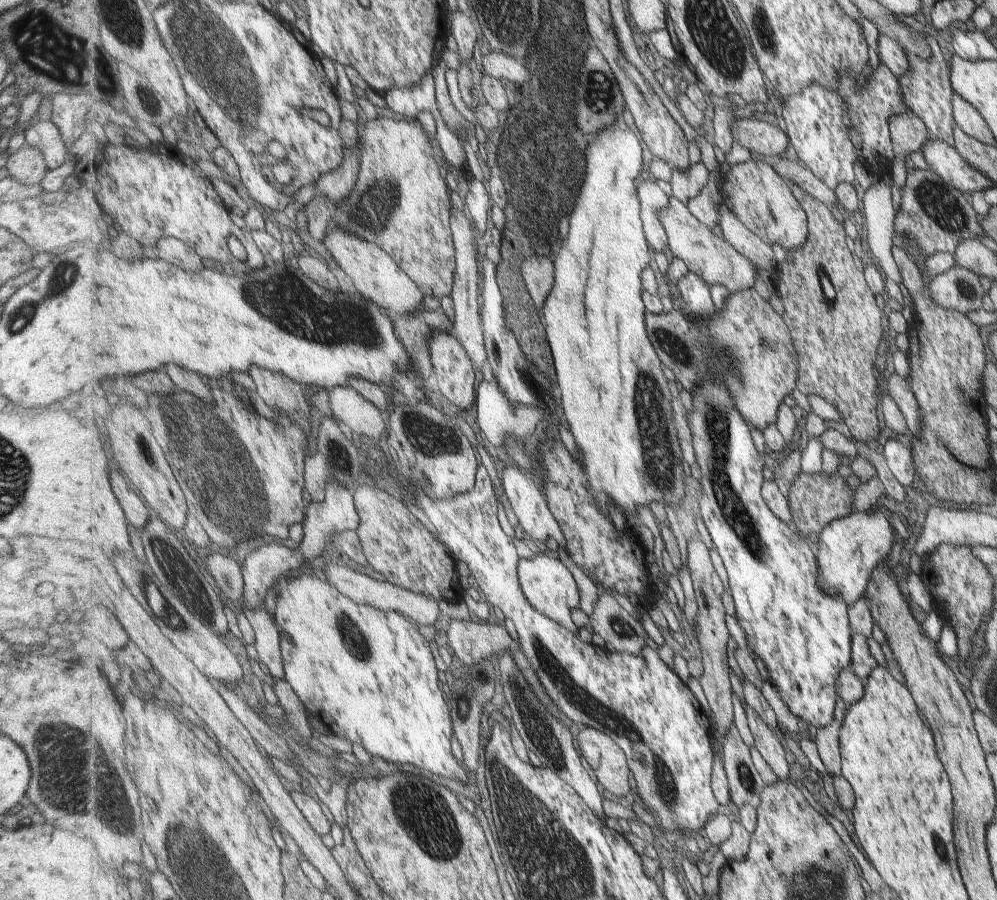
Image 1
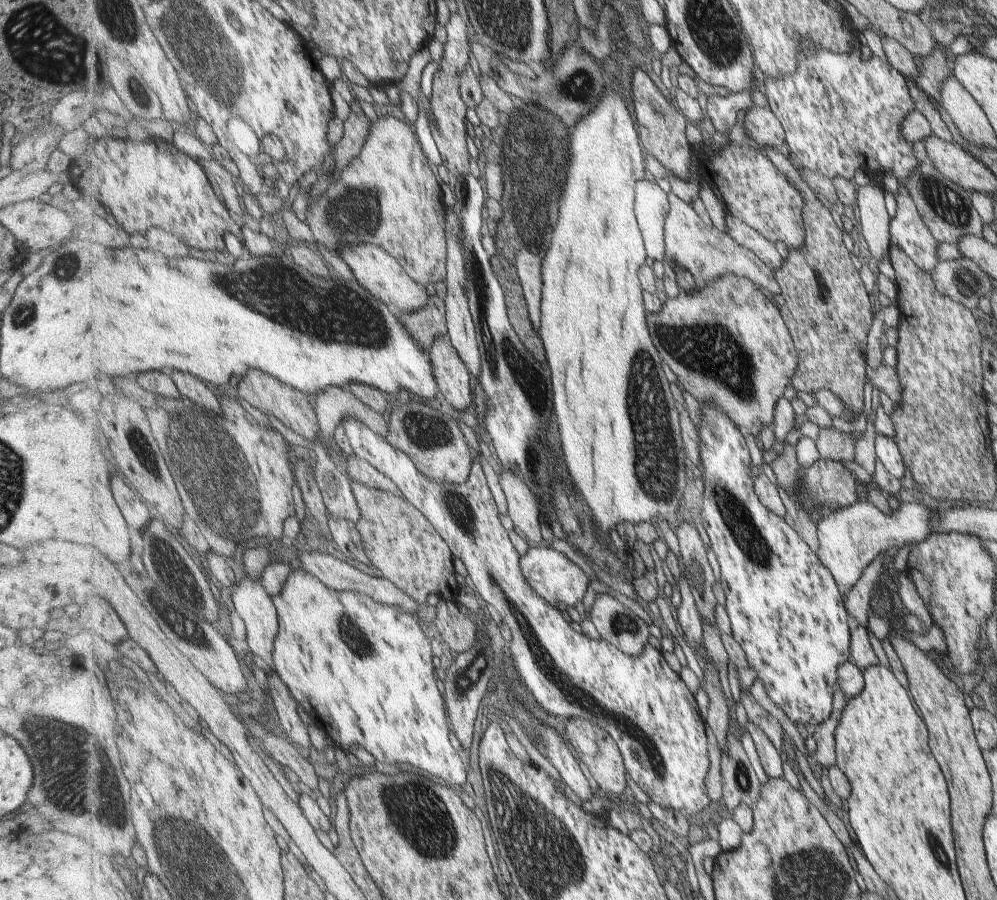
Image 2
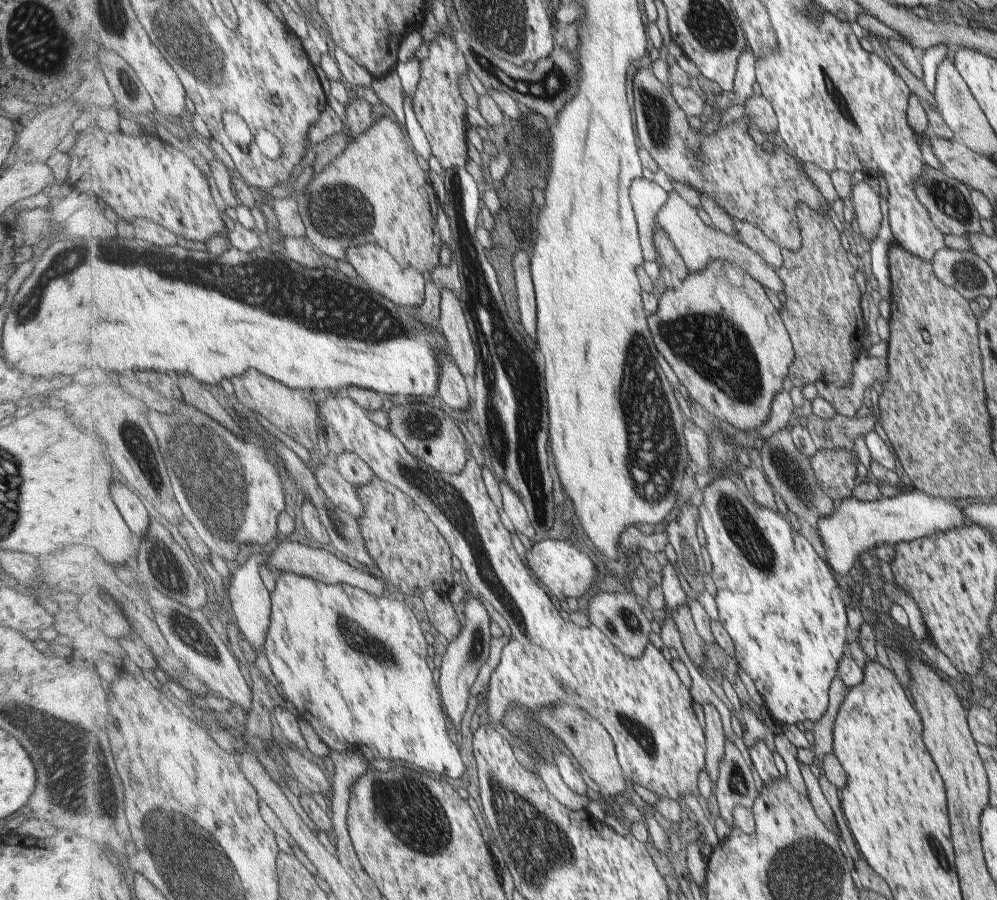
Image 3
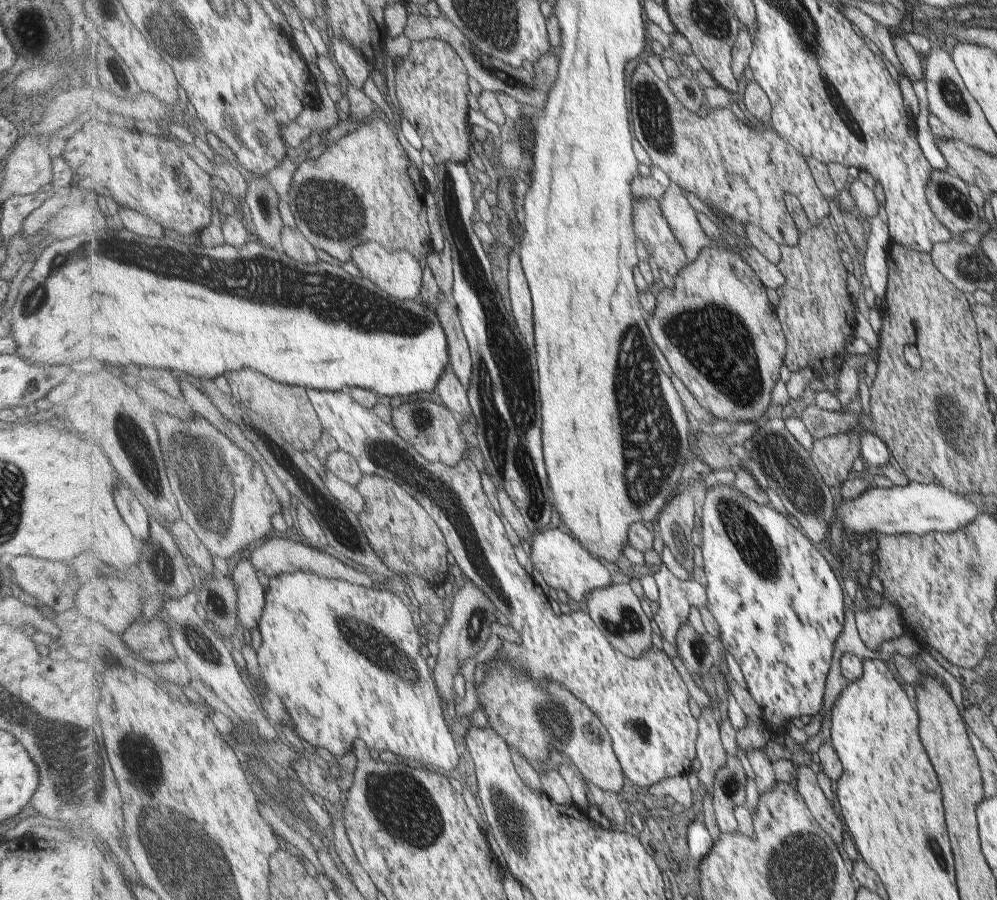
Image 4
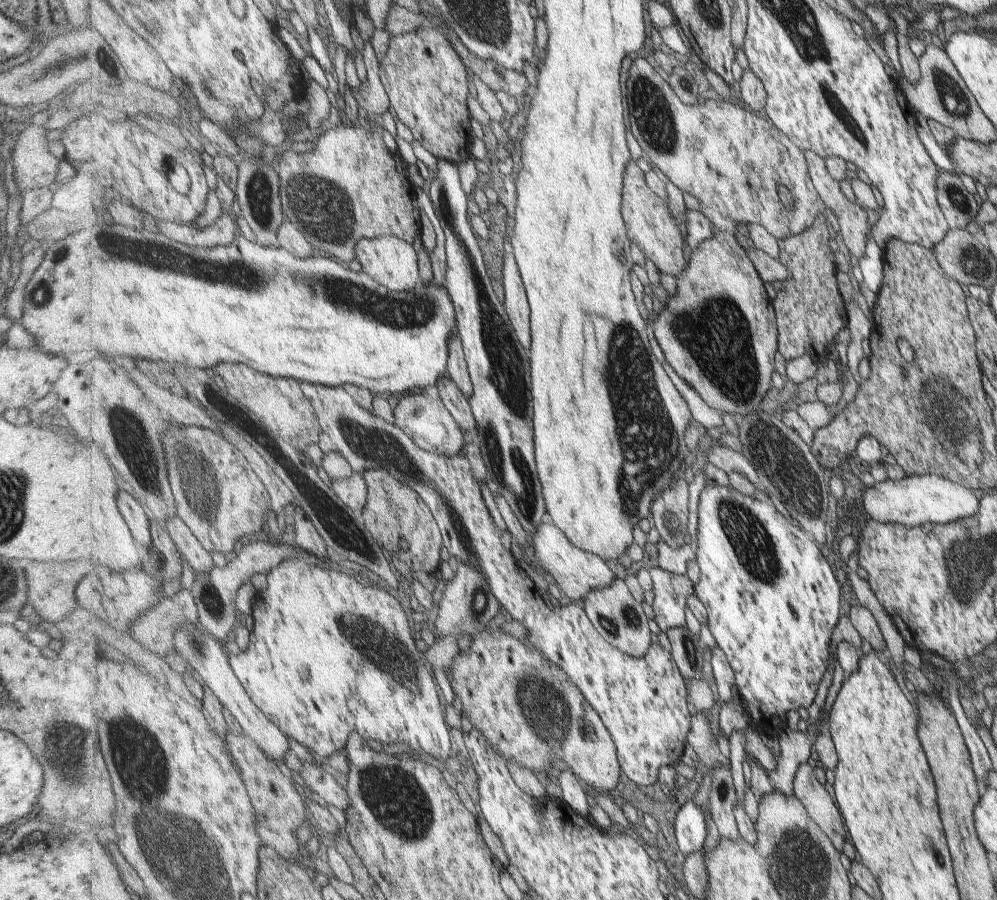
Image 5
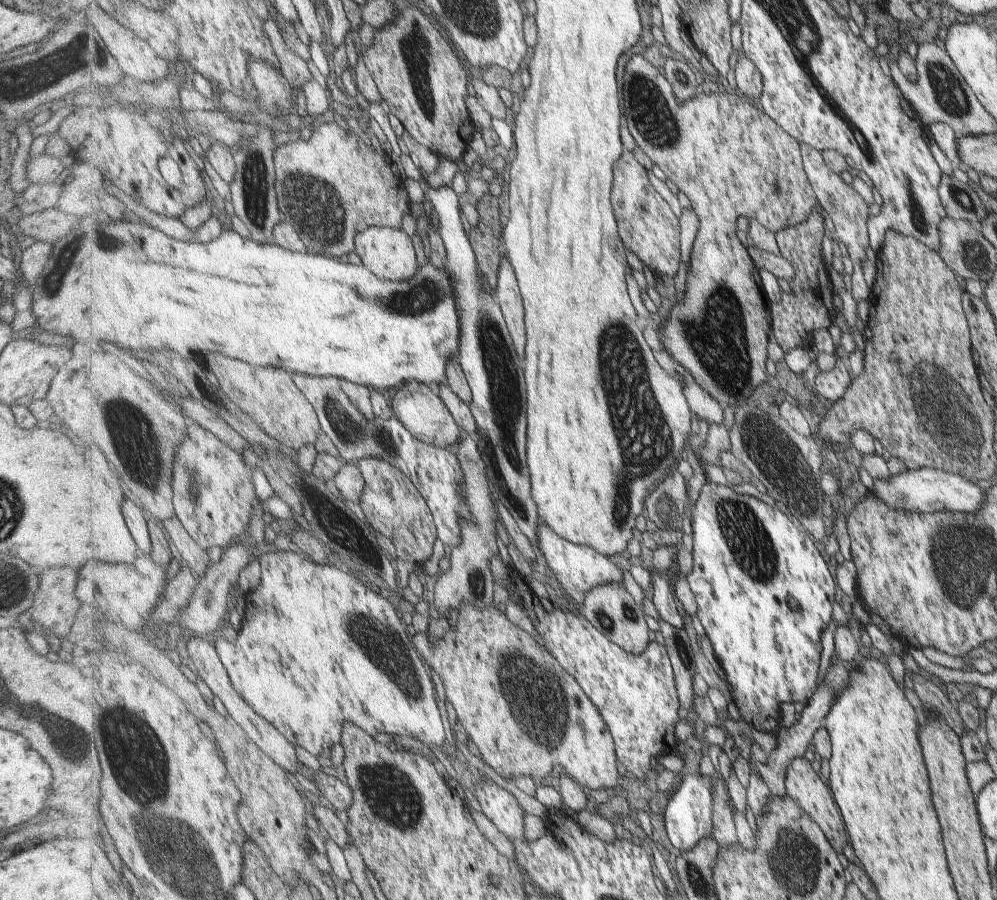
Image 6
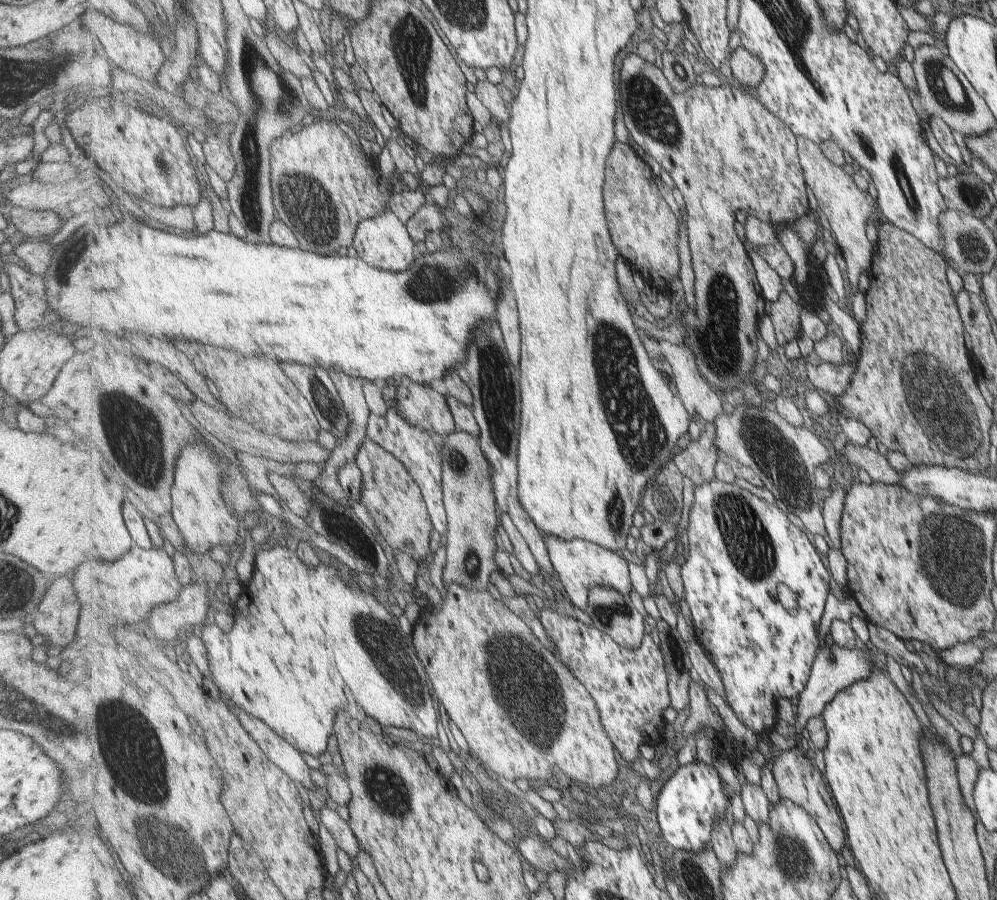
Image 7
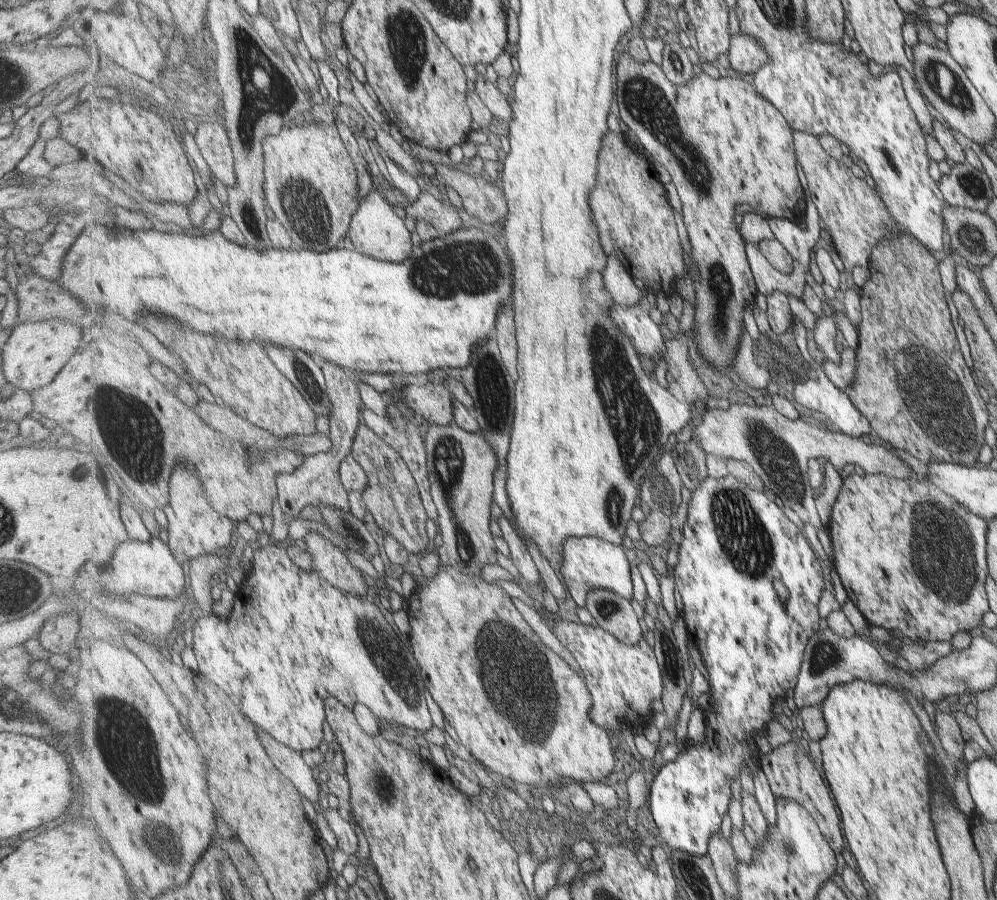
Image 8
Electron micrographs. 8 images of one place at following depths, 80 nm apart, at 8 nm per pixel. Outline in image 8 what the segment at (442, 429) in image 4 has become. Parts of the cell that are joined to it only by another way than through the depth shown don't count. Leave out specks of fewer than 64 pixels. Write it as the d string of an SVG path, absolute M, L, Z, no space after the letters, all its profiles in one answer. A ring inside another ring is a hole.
M427 382L422 386L407 385L402 391L405 403L411 406L421 422L441 426L454 423L455 399L451 392L444 388L442 382L440 385L434 382Z

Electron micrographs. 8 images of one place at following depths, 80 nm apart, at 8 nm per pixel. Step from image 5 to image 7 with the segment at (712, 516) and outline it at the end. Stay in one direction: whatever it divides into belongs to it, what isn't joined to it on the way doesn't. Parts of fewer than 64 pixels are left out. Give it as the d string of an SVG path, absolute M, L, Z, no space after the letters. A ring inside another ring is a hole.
M715 479L695 488L687 532L689 554L681 566L681 579L695 628L691 636L698 637L719 669L728 692L726 703L735 716L751 732L763 735L776 724L775 703L780 698L796 699L810 678L829 574L807 536L787 520L775 503L759 499L734 483ZM777 584L785 584L795 594L797 612L793 616L781 607L775 591Z

